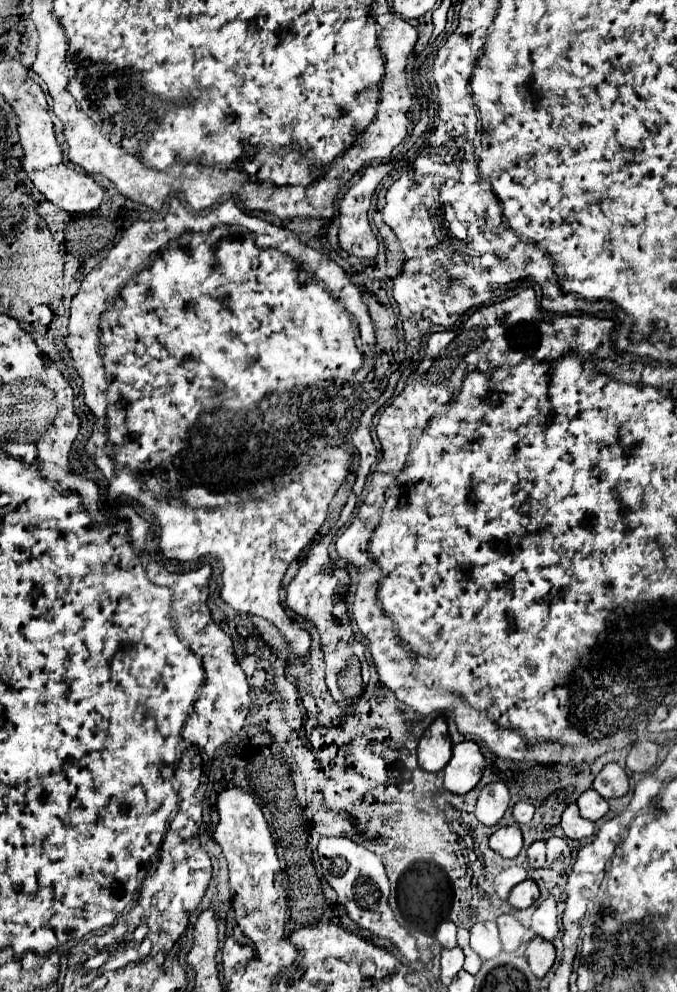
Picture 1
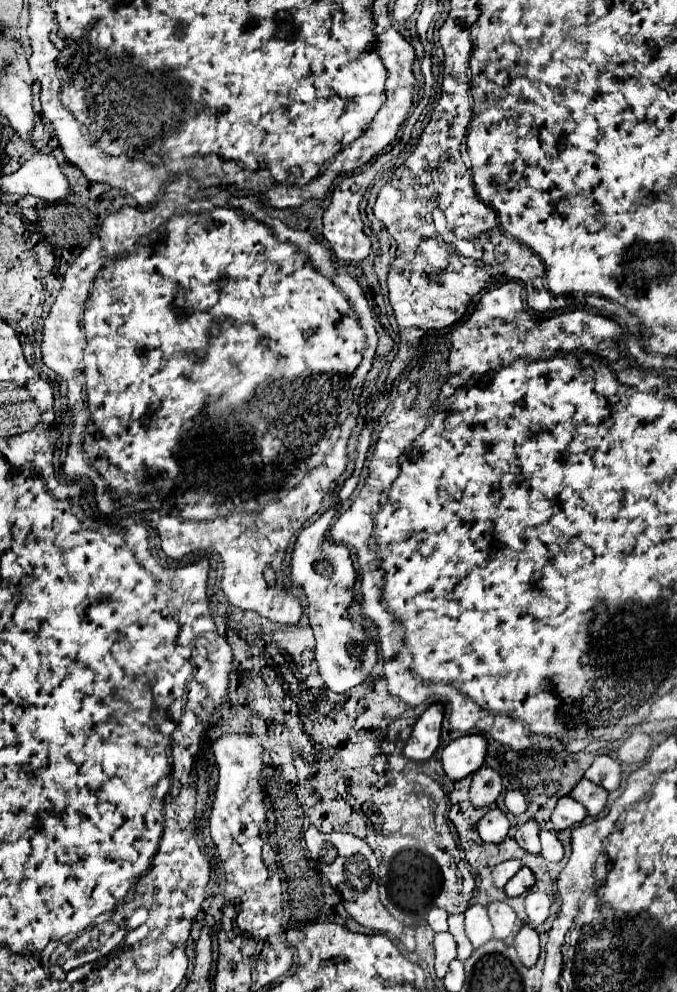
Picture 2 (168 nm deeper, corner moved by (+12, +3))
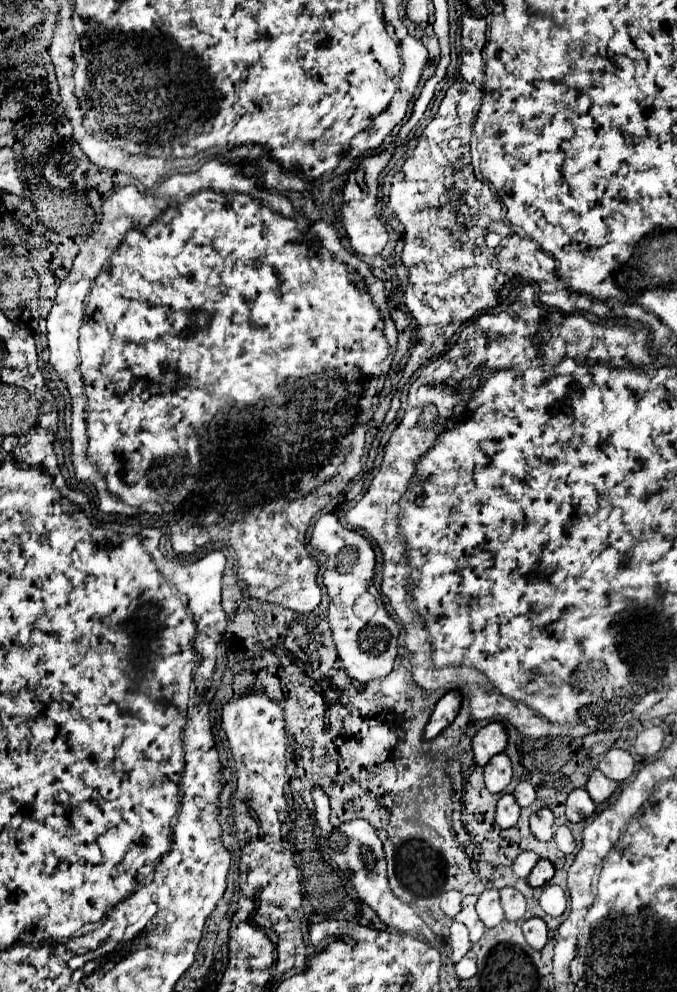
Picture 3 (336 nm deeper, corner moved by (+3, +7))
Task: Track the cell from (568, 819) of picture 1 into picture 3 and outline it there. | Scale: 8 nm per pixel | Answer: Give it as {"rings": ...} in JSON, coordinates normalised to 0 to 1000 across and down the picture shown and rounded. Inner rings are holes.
{"rings":[[[863,794],[845,796],[836,806],[836,825],[842,829],[866,827],[877,821],[877,815],[880,815],[880,810],[874,808],[874,804],[869,802],[869,798]]]}

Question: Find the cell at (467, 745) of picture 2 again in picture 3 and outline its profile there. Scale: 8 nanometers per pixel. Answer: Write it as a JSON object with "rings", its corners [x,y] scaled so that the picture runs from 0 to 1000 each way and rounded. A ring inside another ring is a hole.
{"rings":[[[724,728],[721,732],[709,734],[706,740],[697,744],[697,758],[700,768],[706,772],[721,770],[721,766],[733,760],[739,760],[747,754],[750,740],[739,728]]]}

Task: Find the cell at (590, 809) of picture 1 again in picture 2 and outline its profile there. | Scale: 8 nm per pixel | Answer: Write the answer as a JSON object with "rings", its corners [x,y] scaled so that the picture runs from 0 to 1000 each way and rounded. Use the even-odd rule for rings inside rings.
{"rings":[[[864,784],[843,796],[843,804],[858,808],[873,823],[882,823],[897,810],[897,798],[885,790]]]}

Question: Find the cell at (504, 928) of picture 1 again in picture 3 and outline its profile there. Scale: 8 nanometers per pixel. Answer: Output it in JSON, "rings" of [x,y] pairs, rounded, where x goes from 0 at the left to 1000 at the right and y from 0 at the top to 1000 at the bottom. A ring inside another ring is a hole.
{"rings":[[[742,895],[739,897],[739,905],[742,905],[742,915],[744,915],[744,925],[750,929],[771,927],[774,919],[777,919],[774,903],[759,895]]]}

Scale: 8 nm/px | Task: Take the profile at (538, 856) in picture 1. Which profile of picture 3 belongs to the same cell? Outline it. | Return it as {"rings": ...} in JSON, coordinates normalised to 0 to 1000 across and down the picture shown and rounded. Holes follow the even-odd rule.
{"rings":[[[798,815],[783,823],[783,837],[789,845],[809,849],[815,845],[815,831],[818,831],[818,821],[809,815]]]}

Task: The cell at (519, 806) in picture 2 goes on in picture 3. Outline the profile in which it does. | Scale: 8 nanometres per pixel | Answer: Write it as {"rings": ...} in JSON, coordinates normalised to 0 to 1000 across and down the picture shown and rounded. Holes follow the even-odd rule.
{"rings":[[[768,788],[765,792],[762,792],[762,796],[759,796],[759,804],[762,804],[762,808],[774,815],[774,813],[783,813],[786,808],[789,808],[789,794],[786,794],[786,790],[783,788]]]}

